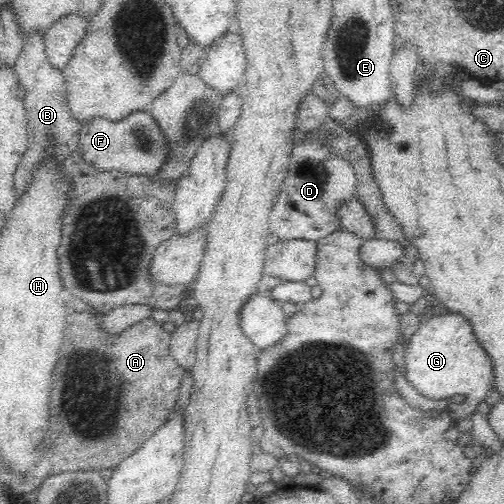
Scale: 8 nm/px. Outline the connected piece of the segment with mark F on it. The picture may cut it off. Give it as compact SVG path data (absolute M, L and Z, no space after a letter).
M136 111L121 121L95 118L81 125L79 151L83 159L90 161L98 170L116 170L128 174L154 174L168 156L166 139L156 121L148 112Z

